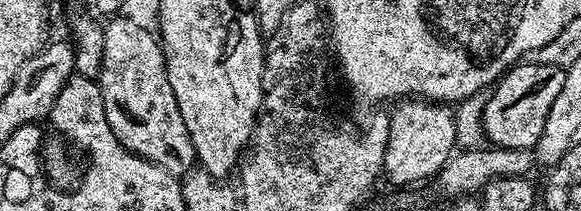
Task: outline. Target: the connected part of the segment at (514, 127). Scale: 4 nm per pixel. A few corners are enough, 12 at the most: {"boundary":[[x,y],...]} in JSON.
{"boundary":[[521,62],[481,115],[498,148],[536,149],[565,69]]}

